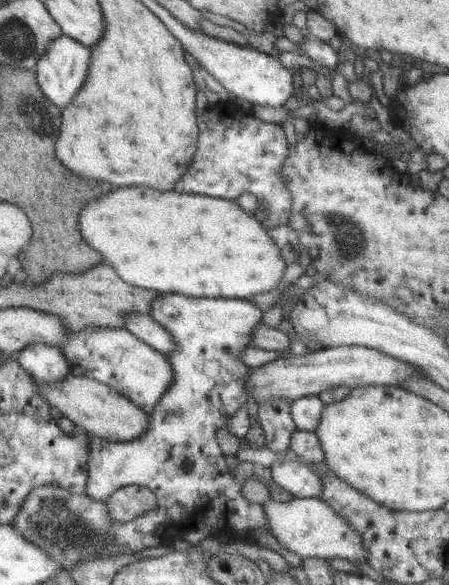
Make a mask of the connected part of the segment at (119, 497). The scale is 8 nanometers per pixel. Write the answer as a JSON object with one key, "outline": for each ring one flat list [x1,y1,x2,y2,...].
{"outline":[[128,486,118,490,106,503,113,519,124,523,138,519,145,511,156,509,158,496,150,488]]}

